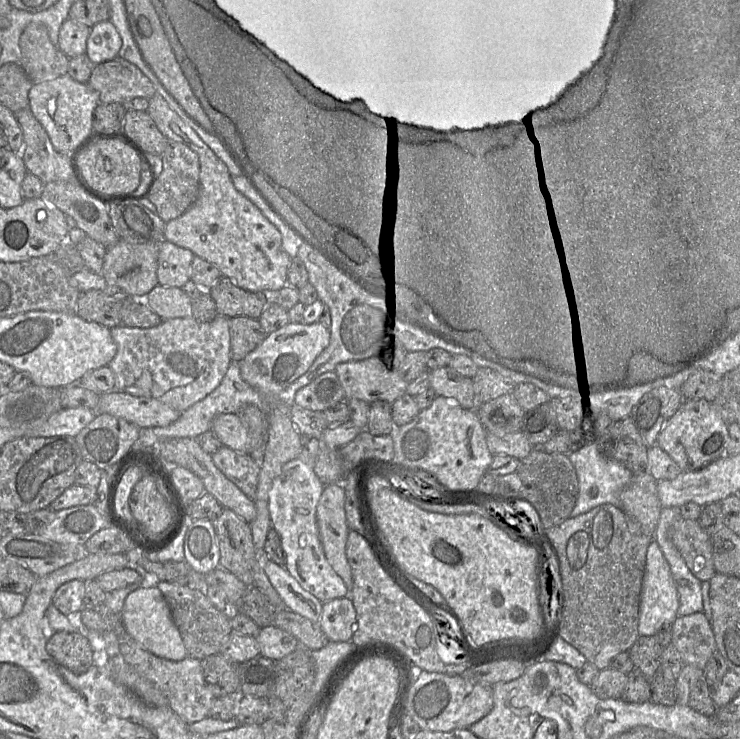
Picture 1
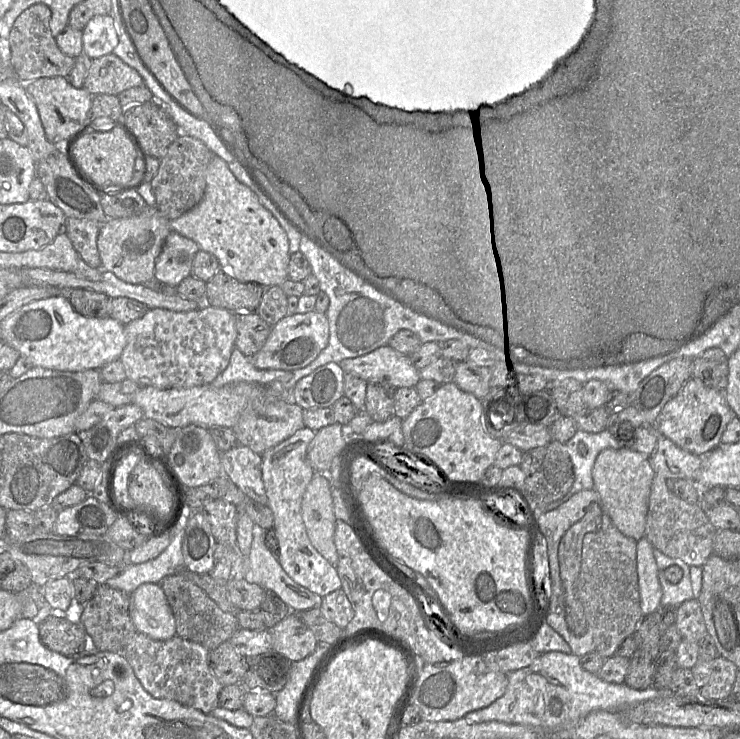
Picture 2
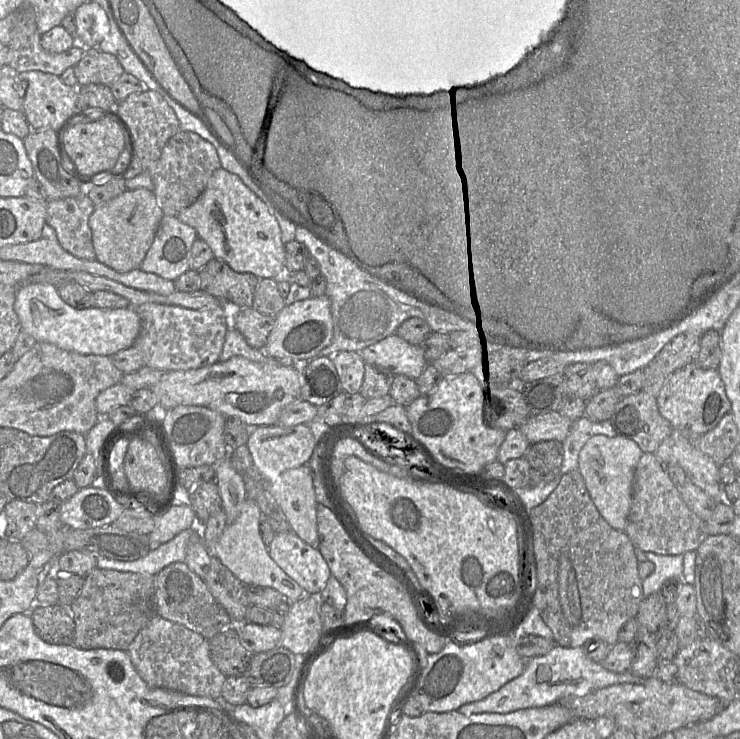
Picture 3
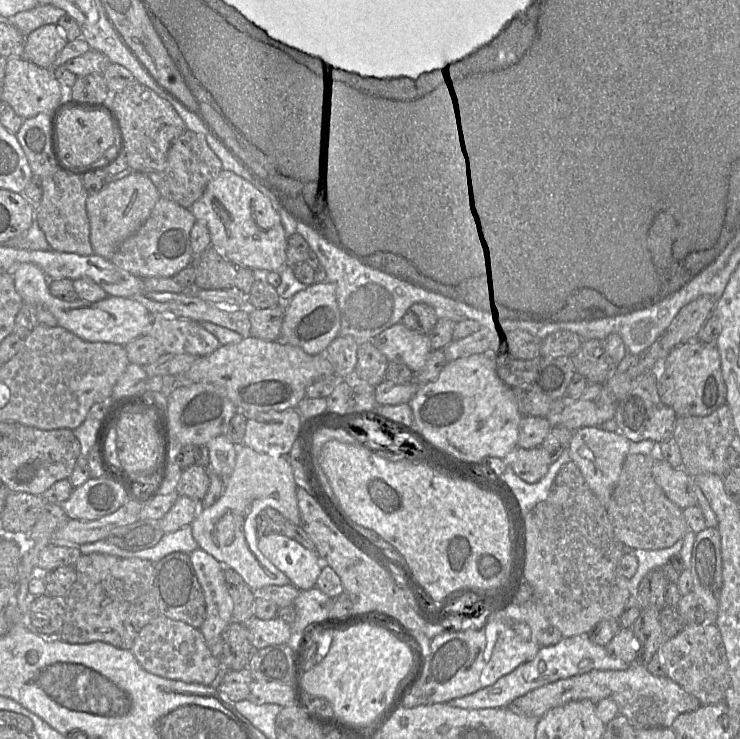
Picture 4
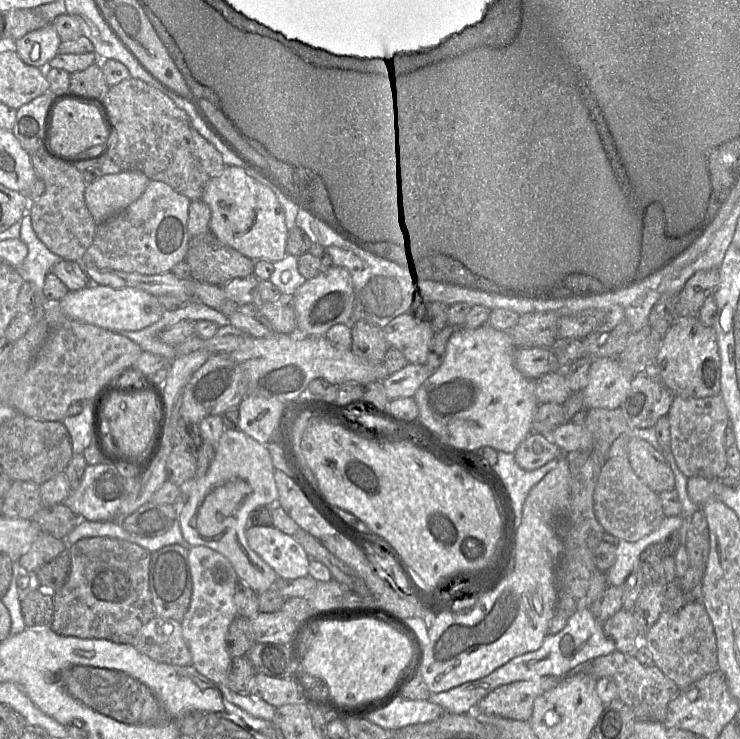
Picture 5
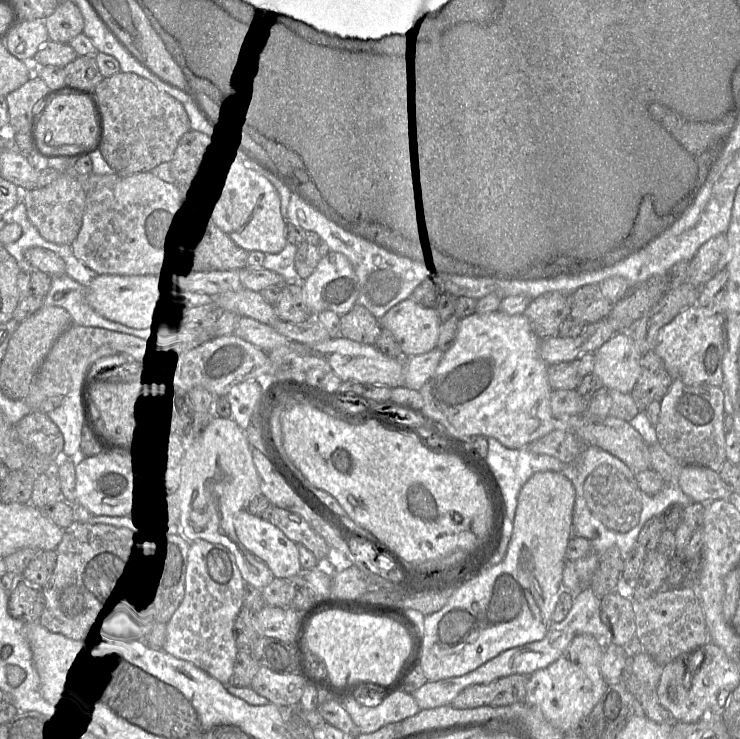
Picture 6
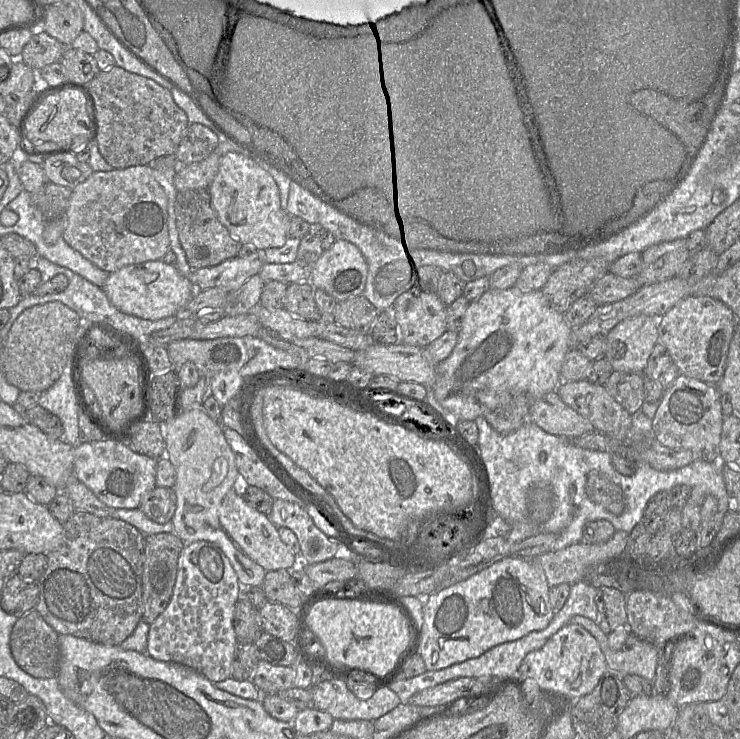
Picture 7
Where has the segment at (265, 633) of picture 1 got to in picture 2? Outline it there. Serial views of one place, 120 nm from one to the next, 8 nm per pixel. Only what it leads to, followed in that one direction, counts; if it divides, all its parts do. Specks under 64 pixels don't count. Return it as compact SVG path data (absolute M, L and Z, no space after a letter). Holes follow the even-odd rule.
M293 612L272 628L265 629L271 634L272 649L291 662L306 658L318 646L313 632Z

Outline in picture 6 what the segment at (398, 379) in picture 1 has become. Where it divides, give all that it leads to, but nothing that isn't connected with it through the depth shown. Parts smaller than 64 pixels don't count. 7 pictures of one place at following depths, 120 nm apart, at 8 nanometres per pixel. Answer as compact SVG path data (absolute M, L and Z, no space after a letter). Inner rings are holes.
M410 297L389 309L380 320L393 334L403 357L412 357L436 348L441 320L435 307L424 307Z

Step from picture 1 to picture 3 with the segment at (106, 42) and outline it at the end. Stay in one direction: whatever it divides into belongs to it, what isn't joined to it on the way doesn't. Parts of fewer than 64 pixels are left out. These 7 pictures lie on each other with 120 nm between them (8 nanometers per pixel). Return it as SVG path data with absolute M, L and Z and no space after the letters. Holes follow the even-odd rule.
M86 2L74 11L77 42L85 48L96 48L107 36L108 25L103 10Z

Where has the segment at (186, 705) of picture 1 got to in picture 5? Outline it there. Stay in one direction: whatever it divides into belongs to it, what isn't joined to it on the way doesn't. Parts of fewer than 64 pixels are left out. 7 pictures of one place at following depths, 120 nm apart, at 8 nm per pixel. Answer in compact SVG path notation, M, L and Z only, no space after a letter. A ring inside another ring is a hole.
M155 616L140 629L132 645L155 661L176 666L192 665L179 621Z

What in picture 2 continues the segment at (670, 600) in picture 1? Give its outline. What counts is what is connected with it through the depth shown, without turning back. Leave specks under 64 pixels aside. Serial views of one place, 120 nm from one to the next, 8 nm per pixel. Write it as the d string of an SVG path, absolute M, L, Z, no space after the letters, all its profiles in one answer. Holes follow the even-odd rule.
M644 537L637 540L637 574L642 616L661 606L662 588L652 544Z

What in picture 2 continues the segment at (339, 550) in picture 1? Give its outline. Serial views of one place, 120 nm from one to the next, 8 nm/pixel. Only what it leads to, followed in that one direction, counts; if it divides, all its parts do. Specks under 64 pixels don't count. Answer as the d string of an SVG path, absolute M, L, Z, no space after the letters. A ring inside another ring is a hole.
M314 471L302 498L301 514L310 542L336 568L338 563L334 543L336 517L331 485L326 474Z

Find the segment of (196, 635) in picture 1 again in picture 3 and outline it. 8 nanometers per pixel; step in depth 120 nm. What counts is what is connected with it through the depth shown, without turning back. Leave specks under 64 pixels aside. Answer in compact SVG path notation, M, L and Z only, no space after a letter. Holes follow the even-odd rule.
M174 562L155 575L154 612L166 620L210 639L226 628L236 626L223 606L213 597L205 582L185 562Z

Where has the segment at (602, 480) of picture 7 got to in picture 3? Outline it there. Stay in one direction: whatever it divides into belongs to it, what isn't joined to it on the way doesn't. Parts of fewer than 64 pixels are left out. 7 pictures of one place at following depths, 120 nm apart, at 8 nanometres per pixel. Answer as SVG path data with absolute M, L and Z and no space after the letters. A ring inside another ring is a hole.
M643 452L635 469L632 500L625 528L635 548L658 555L678 555L696 551L708 536L703 520L682 500L664 465L654 453Z

